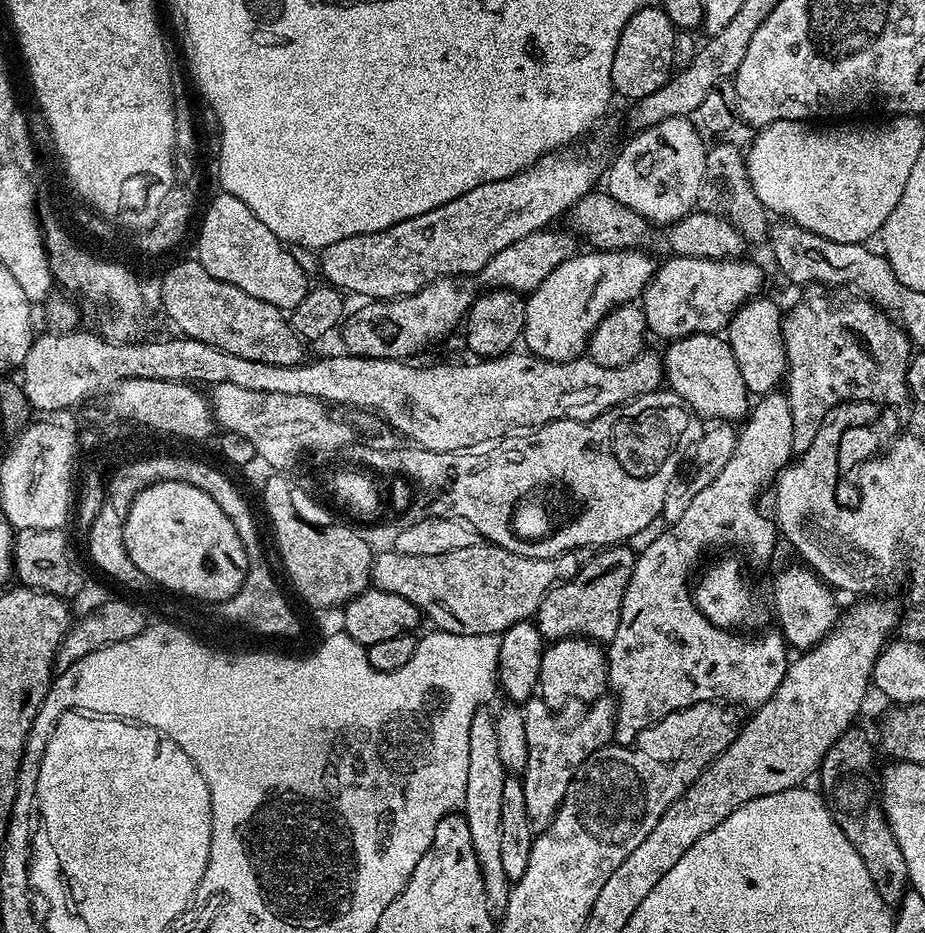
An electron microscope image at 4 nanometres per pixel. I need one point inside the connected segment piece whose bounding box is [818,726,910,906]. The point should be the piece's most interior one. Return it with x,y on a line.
848,775

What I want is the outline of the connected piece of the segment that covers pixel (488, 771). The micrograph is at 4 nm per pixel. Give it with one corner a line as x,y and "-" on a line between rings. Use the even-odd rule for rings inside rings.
483,708
475,712
474,722
470,726
470,763
466,773
466,794
462,805
462,814
466,818
466,826
470,826
470,842
474,846
474,854
478,858
478,866
482,870
482,882
486,886
486,902
493,917
504,915
508,901
510,881
506,870
502,870
502,786
506,786
510,773
502,766
502,757
498,755
498,730
495,715

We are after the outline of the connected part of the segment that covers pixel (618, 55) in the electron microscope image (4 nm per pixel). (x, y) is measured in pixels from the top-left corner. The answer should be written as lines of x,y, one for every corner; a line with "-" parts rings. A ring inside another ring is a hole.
658,6
643,8
632,15
618,38
610,70
612,90
617,97
625,96
628,102
635,102
646,98
646,94
654,94
654,90
672,79
674,69
671,59
677,31
667,14

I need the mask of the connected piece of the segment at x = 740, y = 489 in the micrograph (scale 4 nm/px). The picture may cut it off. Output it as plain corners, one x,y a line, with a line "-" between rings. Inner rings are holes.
777,390
759,397
751,405
742,427
736,437
734,454
730,462
726,462
726,467
718,473
718,478
714,478
706,490
694,494
694,499
682,518
667,525
662,538
657,538
651,546
646,546
646,550
642,550
636,557
636,565
622,598
618,631
606,644
608,686
616,705
615,743
631,746
636,743
638,734
651,724
657,724
671,712
689,708
698,702
731,702
733,705
741,704
747,710
761,708
774,694
774,690
778,690
778,682
782,682
786,674
790,663
790,648
783,632
773,630
762,633
760,637
739,636
736,633
739,631
714,626
701,614
690,591
692,567
707,552
720,547
728,548
724,550
744,548
750,559
768,560
776,548
776,521
771,515
764,516
763,510
756,505
756,495
763,490
764,484
771,485
775,481
794,456
794,418
790,414
787,395

